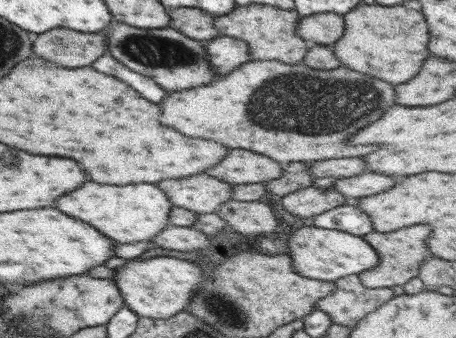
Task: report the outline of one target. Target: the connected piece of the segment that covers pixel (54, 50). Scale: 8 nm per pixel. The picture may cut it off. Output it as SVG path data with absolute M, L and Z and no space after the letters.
M52 28L36 34L32 52L62 68L78 68L92 64L96 57L104 54L104 44L104 32L82 34L66 28Z

